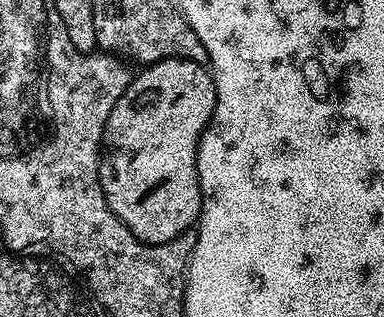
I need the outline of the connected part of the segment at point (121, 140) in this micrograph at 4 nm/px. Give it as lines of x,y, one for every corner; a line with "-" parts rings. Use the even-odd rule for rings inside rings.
176,57
157,61
139,74
136,72
121,99
117,99
103,129
105,152
99,163
99,182
113,215
117,215
139,241
160,245
177,239
177,235
198,222
203,196
197,175
197,151
214,110
215,81
208,66

